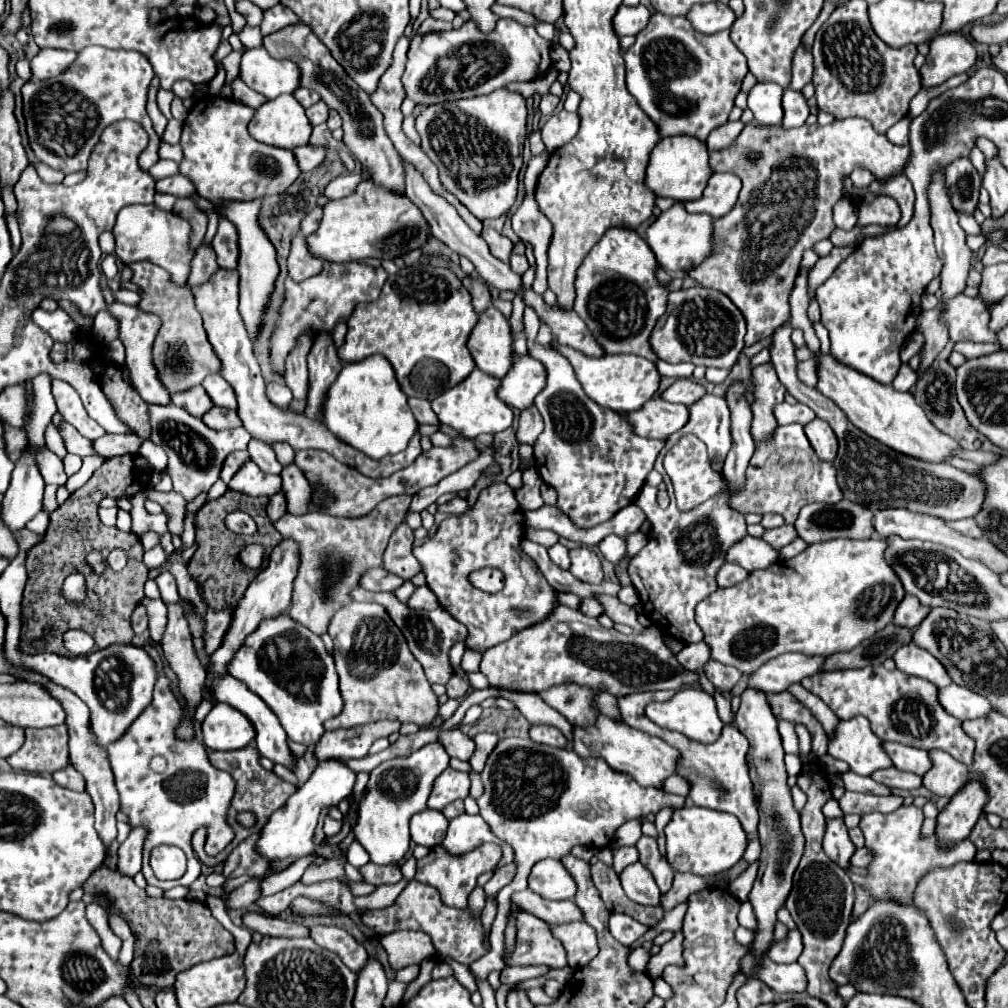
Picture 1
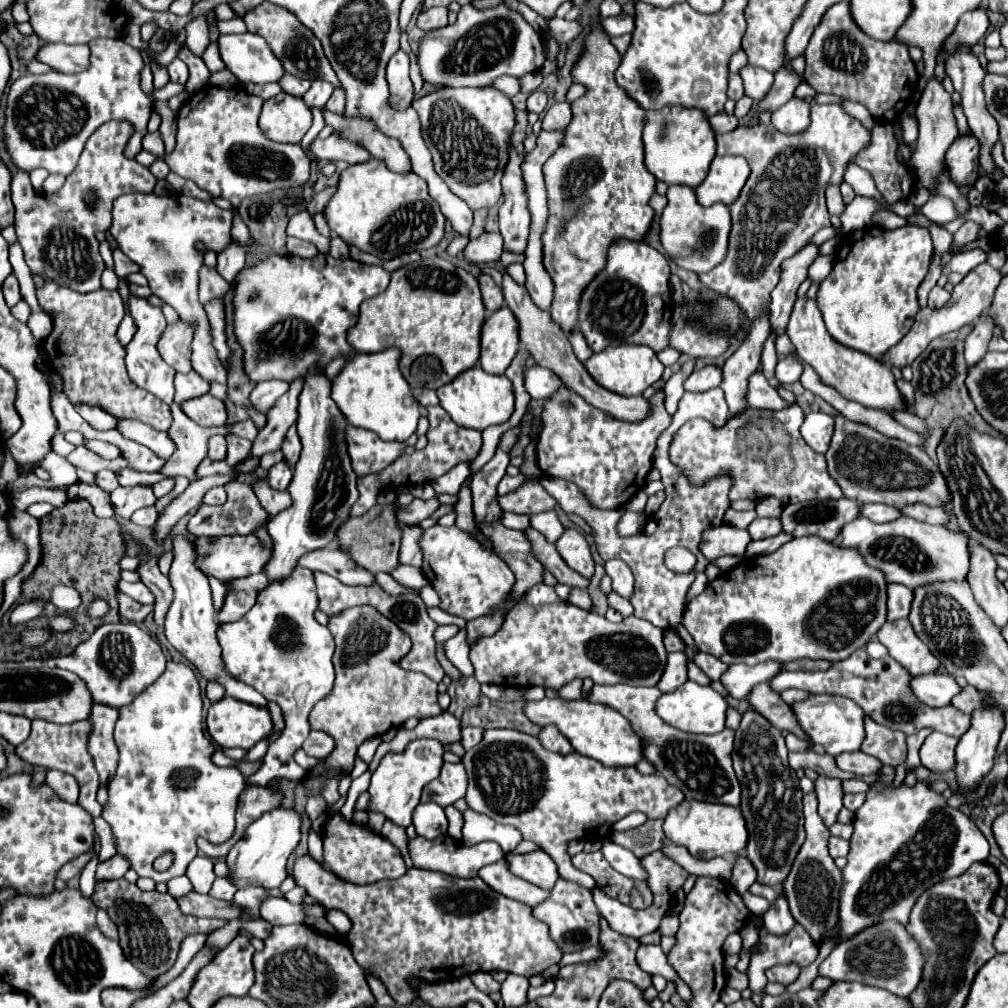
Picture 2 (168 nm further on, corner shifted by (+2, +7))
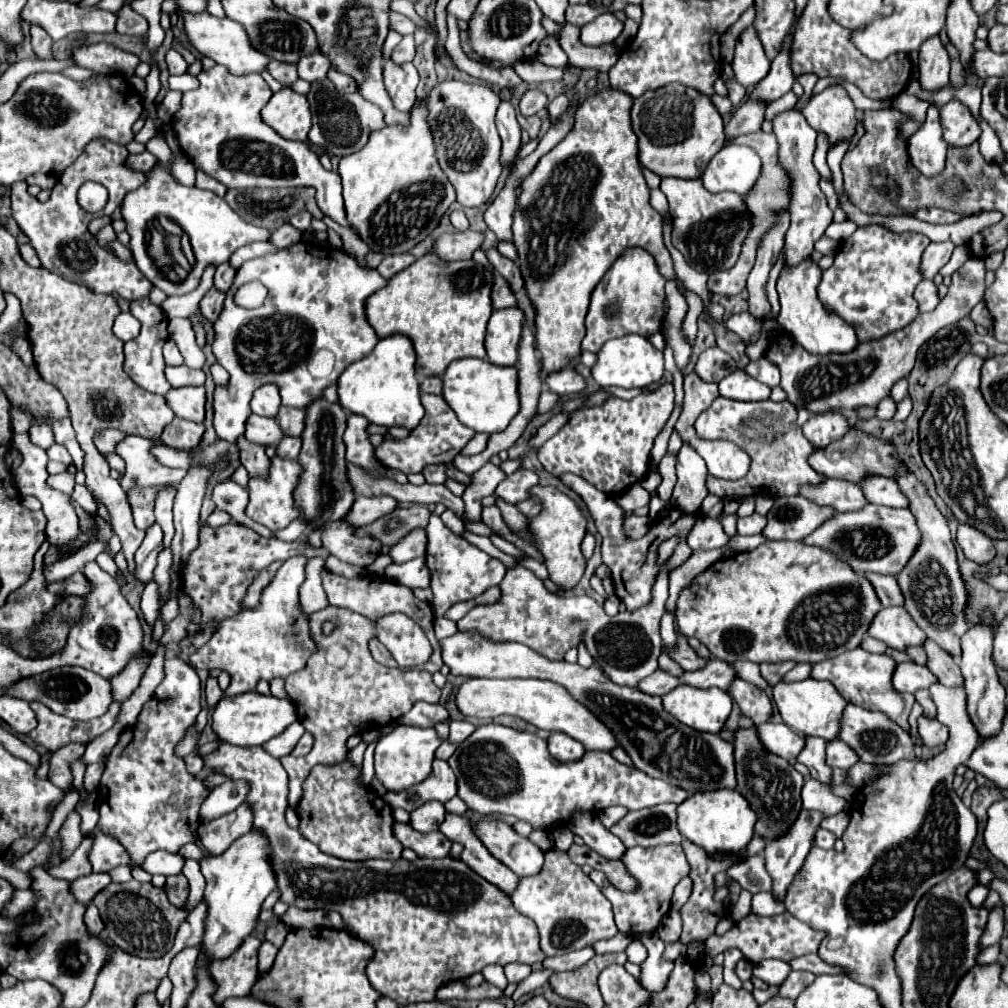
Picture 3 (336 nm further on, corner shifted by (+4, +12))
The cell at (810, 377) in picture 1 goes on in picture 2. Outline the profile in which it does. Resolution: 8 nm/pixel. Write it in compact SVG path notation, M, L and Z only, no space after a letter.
M782 357L778 363L776 363L776 371L774 371L776 379L780 383L794 383L800 379L802 375L802 365L798 361L794 361L792 357Z

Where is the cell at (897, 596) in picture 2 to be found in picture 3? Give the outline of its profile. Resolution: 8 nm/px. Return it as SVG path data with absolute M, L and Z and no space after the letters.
M866 572L866 578L874 584L874 590L878 592L878 598L884 606L902 606L904 596L898 588L898 582L894 576L874 576L872 572Z

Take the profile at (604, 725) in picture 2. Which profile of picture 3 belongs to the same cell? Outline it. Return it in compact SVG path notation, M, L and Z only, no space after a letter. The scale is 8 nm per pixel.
M470 678L462 682L456 704L464 716L474 718L496 718L502 714L518 716L536 728L548 730L548 732L564 732L570 738L578 740L584 750L596 750L596 752L612 752L618 746L618 740L614 732L584 704L580 704L576 698L572 698L566 688L560 684L554 684L550 680L498 680L498 678Z

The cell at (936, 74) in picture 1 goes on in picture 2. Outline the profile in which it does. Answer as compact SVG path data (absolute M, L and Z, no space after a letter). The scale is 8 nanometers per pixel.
M974 9L972 13L966 13L958 27L954 29L954 33L950 35L950 39L946 41L944 49L948 51L948 55L952 55L956 51L956 47L960 43L966 43L966 45L976 45L978 39L984 37L986 29L988 29L988 15L986 15L986 9Z

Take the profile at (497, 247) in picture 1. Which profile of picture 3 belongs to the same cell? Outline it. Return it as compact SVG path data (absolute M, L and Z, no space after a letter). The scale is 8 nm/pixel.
M476 230L456 232L456 234L442 234L436 240L436 254L442 260L470 260L472 254L482 248L484 234Z

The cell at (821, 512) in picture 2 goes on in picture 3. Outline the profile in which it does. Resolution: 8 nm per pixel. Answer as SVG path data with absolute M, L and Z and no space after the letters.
M782 496L776 498L768 512L768 524L762 534L768 540L804 540L834 514L834 508L820 506L804 496Z

